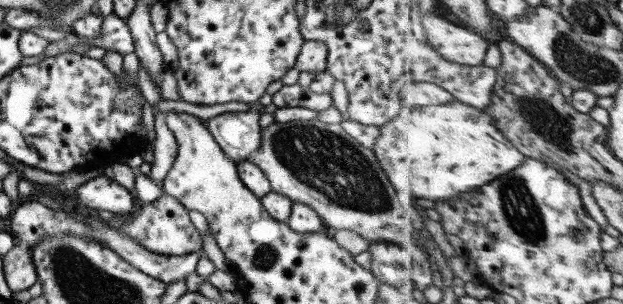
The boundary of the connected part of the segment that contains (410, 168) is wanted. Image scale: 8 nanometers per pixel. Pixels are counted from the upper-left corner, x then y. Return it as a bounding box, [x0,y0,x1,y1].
[371,101,527,205]

